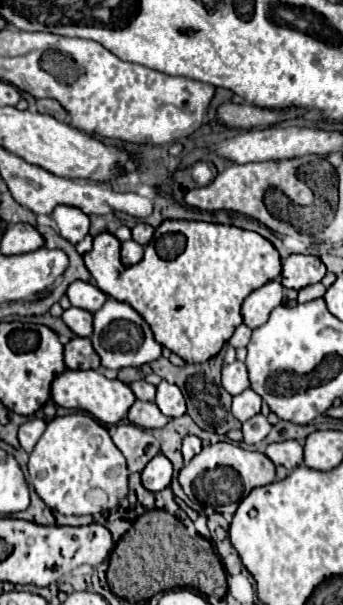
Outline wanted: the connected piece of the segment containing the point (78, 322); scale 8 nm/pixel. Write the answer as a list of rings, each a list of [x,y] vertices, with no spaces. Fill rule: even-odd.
[[[70,307],[68,311],[64,311],[62,321],[78,335],[78,337],[90,337],[92,333],[92,313],[78,309],[78,307]]]

